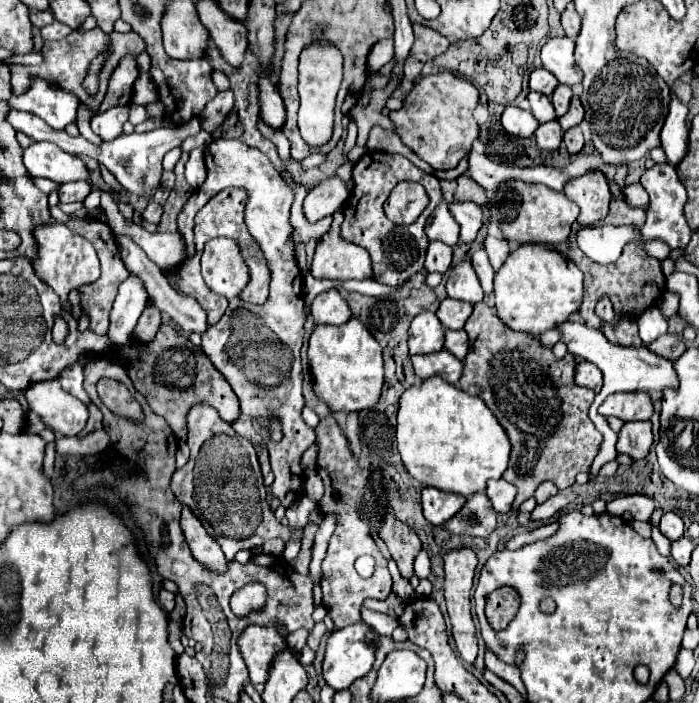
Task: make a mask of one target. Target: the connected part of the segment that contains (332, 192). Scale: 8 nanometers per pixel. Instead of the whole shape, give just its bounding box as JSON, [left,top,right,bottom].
[302,176,348,224]

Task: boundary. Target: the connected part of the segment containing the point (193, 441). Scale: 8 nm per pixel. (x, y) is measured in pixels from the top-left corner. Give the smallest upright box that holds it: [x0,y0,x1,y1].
[172,404,304,560]

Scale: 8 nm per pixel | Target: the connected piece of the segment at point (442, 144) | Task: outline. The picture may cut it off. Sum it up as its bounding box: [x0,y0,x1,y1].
[390,70,478,170]

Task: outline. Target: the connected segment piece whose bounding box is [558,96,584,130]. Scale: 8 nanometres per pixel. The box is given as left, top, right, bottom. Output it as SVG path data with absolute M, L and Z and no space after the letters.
M574 96L574 100L570 102L568 112L566 112L558 122L562 124L562 130L568 130L568 128L572 128L572 126L578 126L578 124L582 122L582 118L584 118L584 108L582 108L582 104L580 104L580 98Z

